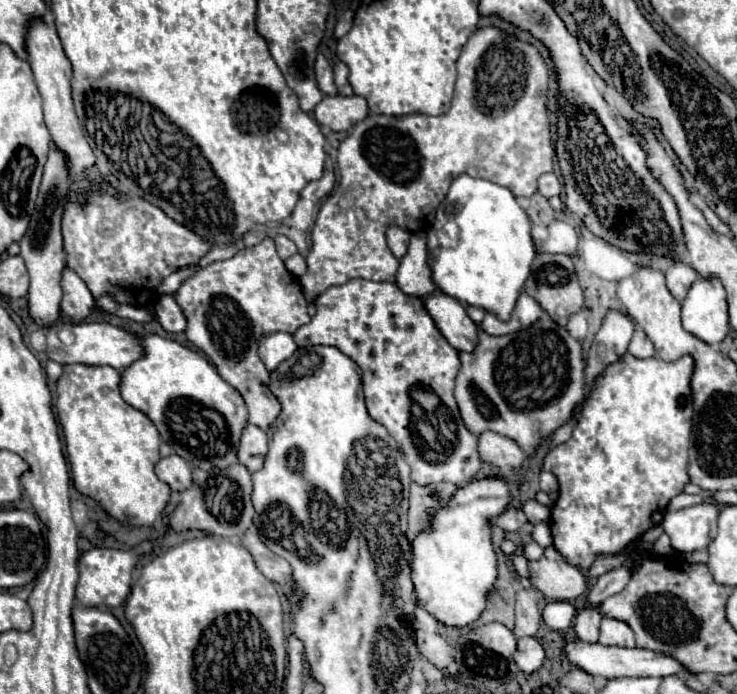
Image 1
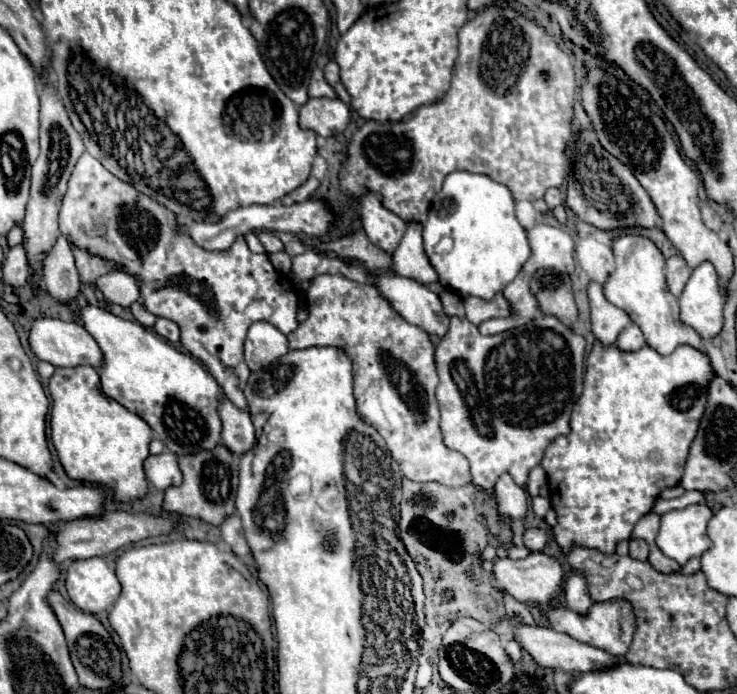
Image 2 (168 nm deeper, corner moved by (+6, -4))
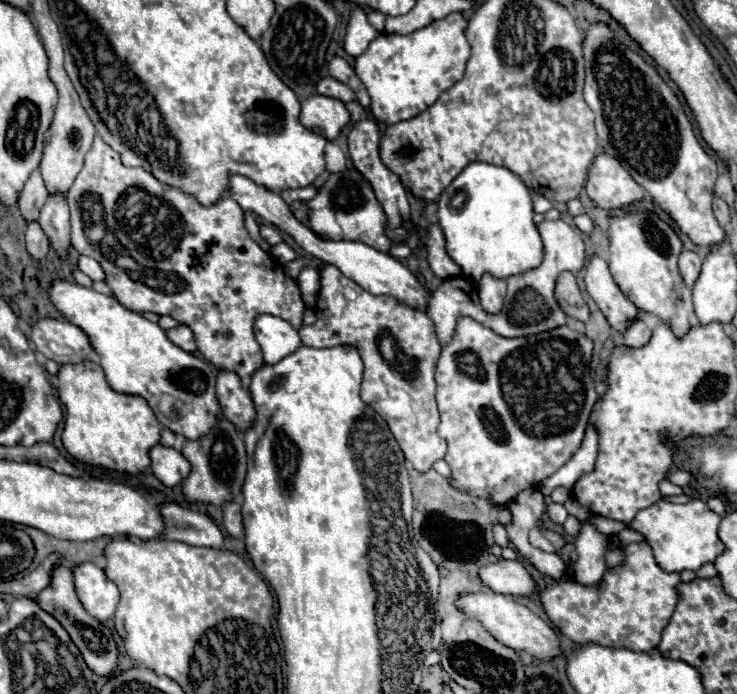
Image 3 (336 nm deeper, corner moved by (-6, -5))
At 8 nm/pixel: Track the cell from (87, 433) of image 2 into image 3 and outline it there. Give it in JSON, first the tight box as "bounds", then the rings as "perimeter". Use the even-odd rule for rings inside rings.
{"bounds":[58,359,162,475],"perimeter":[[[92,359],[60,365],[58,381],[58,397],[66,405],[62,441],[74,459],[130,475],[136,475],[150,465],[148,449],[160,441],[162,425],[144,397],[116,393],[106,383],[102,367]]]}

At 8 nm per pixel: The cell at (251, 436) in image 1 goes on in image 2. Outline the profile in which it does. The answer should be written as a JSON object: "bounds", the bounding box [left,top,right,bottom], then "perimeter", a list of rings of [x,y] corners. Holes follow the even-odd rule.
{"bounds":[220,396,256,456],"perimeter":[[[222,396],[220,400],[220,418],[222,418],[222,440],[232,454],[242,456],[256,446],[256,436],[254,436],[254,426],[252,420],[246,412],[238,410],[232,406],[230,400]]]}

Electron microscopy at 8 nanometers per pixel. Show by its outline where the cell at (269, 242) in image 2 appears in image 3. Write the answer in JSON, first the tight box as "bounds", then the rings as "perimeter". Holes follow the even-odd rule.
{"bounds":[260,225,282,245],"perimeter":[[[260,225],[260,235],[262,235],[262,239],[264,239],[266,243],[270,243],[270,245],[282,243],[282,237],[280,237],[278,229],[274,229],[274,227],[270,227],[270,225]]]}

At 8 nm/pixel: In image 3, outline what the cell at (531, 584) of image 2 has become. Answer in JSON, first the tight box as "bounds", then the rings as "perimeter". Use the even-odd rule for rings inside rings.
{"bounds":[478,559,534,595],"perimeter":[[[498,559],[496,563],[484,565],[478,575],[486,587],[502,595],[530,595],[534,589],[534,579],[518,561]]]}

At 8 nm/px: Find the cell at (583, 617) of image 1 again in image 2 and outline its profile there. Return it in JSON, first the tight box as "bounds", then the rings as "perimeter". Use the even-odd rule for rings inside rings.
{"bounds":[564,572,592,616],"perimeter":[[[570,572],[570,576],[566,578],[564,606],[568,606],[568,610],[572,610],[572,612],[576,612],[580,616],[588,616],[588,612],[592,608],[592,600],[588,596],[586,580],[582,576],[578,576],[576,572]]]}

